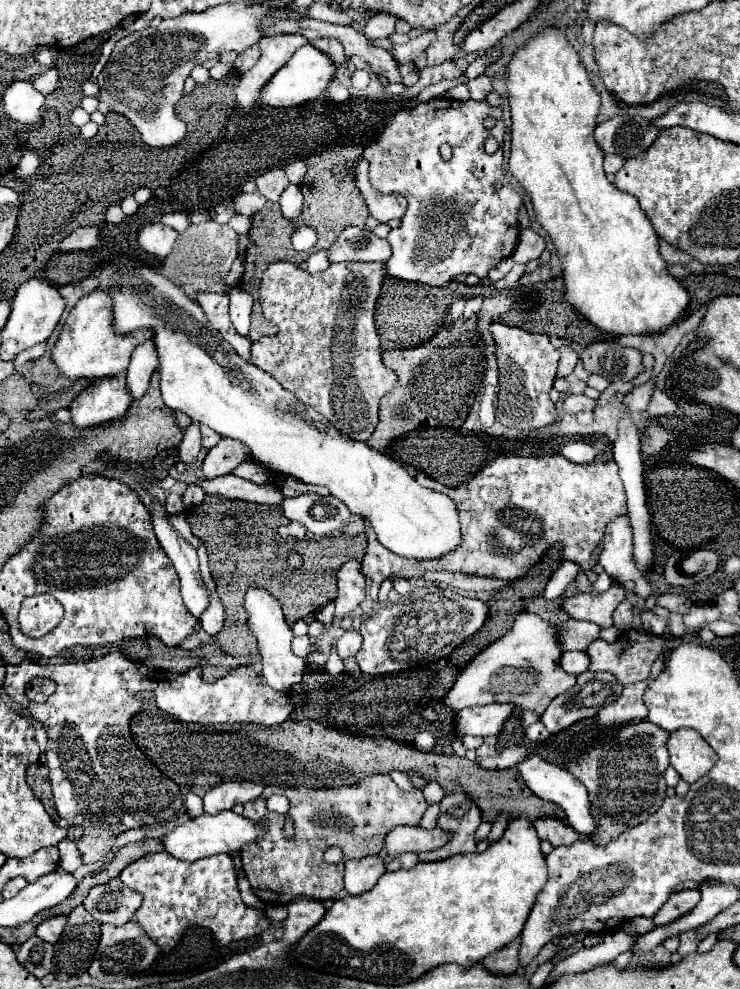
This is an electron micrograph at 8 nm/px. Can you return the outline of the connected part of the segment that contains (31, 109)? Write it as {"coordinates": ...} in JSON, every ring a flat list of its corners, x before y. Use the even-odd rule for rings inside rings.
{"coordinates":[[14,81,3,95,6,116,22,126,38,126,40,110,46,102,46,96,36,92,30,81]]}

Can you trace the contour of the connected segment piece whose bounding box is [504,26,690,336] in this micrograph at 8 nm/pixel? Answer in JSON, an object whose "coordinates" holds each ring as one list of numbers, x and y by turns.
{"coordinates":[[556,26,542,28,524,46,516,48,506,64,506,90,512,114,512,148,508,170,532,200,536,222,548,232,560,258,564,278,564,300,600,332,640,334,668,330,682,322,690,304,690,292,668,272,660,254,658,234,640,208,640,202,616,190,602,170,604,152,594,140,600,94,590,84,578,52]]}

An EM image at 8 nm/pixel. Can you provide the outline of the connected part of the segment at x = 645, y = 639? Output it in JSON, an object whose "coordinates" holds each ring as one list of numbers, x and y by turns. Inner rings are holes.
{"coordinates":[[628,630,624,632,616,644,606,644,604,640,596,640,590,650,588,650,588,656,590,656,590,670,594,672,612,672,616,674,616,678,620,678,620,682,624,684,630,684,630,682,640,682,640,680,646,680,648,674,650,674,650,666,652,662,656,660,658,656,658,650,660,650,660,638,654,636,654,634,648,634,648,632,636,632,636,630]]}

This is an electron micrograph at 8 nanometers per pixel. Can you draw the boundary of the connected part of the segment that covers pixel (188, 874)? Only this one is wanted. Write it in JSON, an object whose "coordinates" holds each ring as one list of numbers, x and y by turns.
{"coordinates":[[156,852,126,866,120,880,142,894,142,906,136,910,134,918,162,952,170,952,190,926,208,928,216,934,220,944,230,944,258,936,272,924,264,910,250,908,242,902,230,854,186,862,168,852]]}

